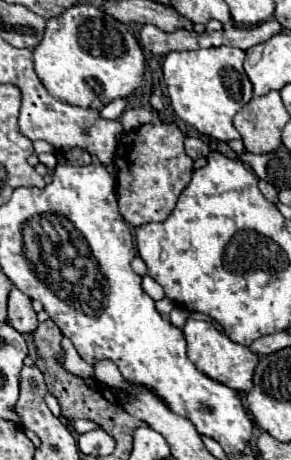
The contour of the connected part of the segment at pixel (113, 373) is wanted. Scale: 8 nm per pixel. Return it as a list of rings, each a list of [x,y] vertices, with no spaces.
[[[110,360],[96,362],[94,372],[96,372],[96,380],[104,382],[106,386],[122,386],[122,384],[124,384],[124,378],[122,378],[120,370],[118,370],[118,368],[114,366],[114,362],[110,362]]]

